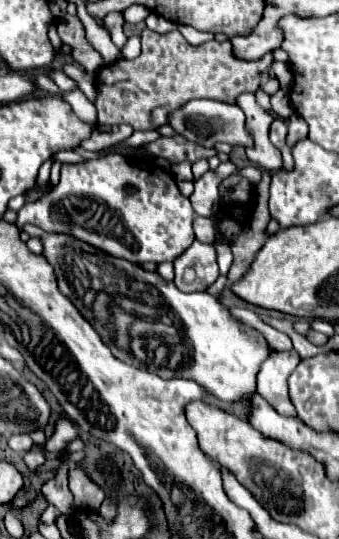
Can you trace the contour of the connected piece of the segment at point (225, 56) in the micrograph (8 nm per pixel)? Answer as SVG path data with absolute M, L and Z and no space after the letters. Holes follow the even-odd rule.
M143 30L143 52L135 60L117 60L107 64L97 74L99 96L95 100L99 120L97 124L129 124L133 130L155 130L167 124L167 112L179 108L193 98L217 98L233 104L241 92L255 92L259 88L259 72L267 70L273 62L271 52L259 60L237 60L231 54L231 42L211 40L191 46L183 40L179 30L167 34ZM127 120L127 122L103 122Z

